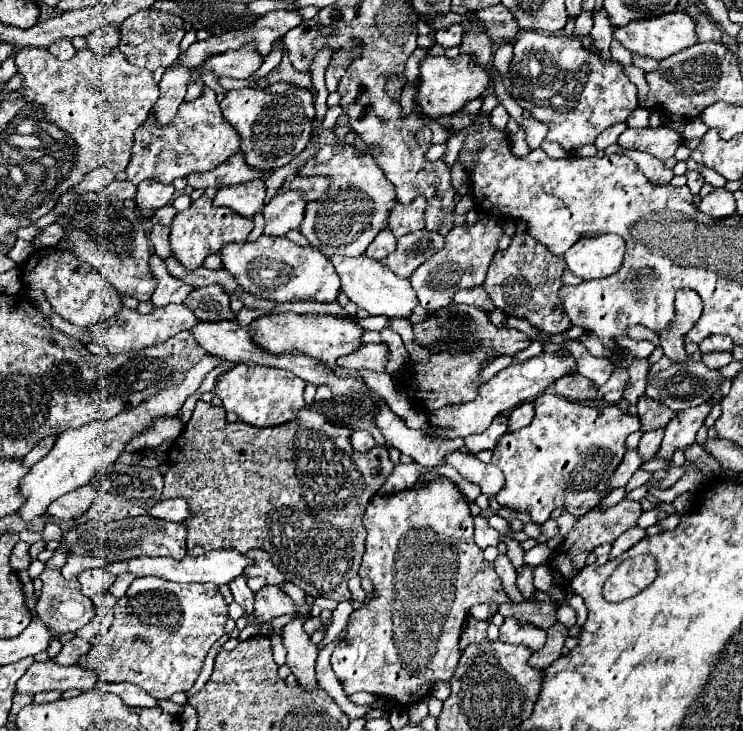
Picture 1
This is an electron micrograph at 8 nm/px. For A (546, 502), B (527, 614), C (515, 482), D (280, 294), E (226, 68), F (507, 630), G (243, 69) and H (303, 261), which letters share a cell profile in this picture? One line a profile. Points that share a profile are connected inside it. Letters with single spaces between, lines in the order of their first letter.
A C
B
D H
E G
F

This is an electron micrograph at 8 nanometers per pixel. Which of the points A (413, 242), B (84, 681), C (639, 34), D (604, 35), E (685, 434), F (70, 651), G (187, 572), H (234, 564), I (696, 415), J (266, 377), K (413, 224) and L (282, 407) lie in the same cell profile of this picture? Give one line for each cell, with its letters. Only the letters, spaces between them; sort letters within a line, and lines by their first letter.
A
B
C
D
E I
F
G H
J L
K

